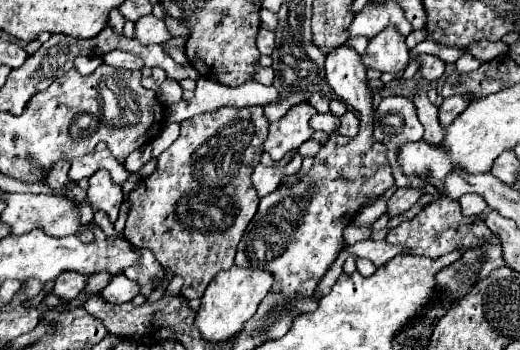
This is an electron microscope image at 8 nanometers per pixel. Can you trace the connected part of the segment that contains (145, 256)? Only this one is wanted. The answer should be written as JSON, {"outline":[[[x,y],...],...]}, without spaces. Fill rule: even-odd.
{"outline":[[[150,249],[140,251],[140,259],[124,269],[124,275],[142,285],[142,295],[152,293],[152,277],[164,277],[162,265],[154,259]]]}

